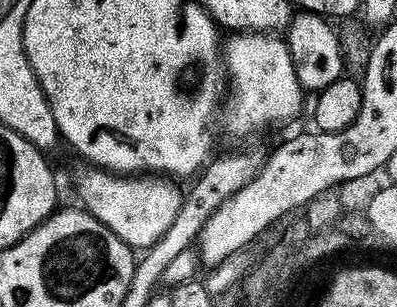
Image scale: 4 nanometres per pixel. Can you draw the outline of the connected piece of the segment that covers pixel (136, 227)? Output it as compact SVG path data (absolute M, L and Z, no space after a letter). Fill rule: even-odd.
M93 166L78 176L81 207L135 250L152 247L172 226L184 197L177 183L154 174L115 174Z

